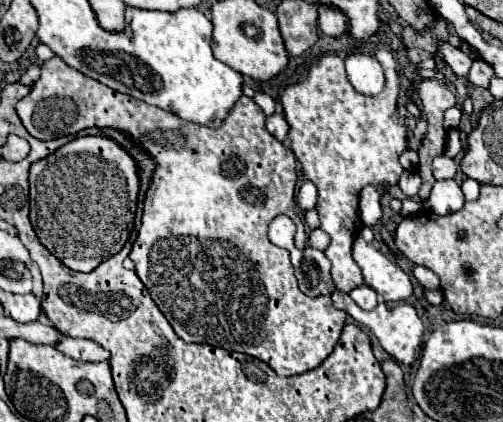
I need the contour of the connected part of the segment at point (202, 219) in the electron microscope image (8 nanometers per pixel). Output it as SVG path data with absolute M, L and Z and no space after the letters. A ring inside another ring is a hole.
M53 56L43 62L41 76L31 92L17 102L17 114L27 132L39 140L77 134L91 126L109 126L127 132L133 140L141 140L141 146L153 154L157 170L149 194L149 208L143 210L143 224L129 256L135 262L137 276L181 340L255 356L267 362L279 376L295 376L313 370L335 350L347 314L335 308L331 296L305 296L297 286L289 252L271 244L267 238L269 222L279 214L287 214L297 226L295 246L305 248L307 242L303 222L295 212L295 154L267 132L267 116L253 98L241 96L223 126L211 130L115 92L69 68L59 56Z

